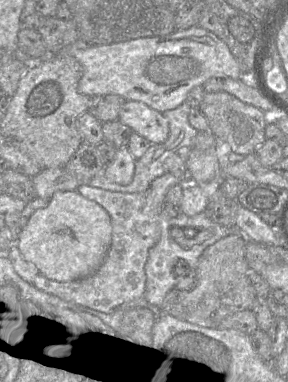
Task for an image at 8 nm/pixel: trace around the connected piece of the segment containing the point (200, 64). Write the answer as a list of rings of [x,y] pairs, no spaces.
[[[200,25],[176,30],[166,36],[141,38],[111,45],[85,45],[78,40],[59,52],[73,56],[82,67],[82,75],[78,83],[79,93],[88,97],[118,95],[126,101],[142,102],[160,113],[177,108],[186,101],[187,95],[193,87],[203,85],[210,78],[242,78],[241,68],[228,45]]]

